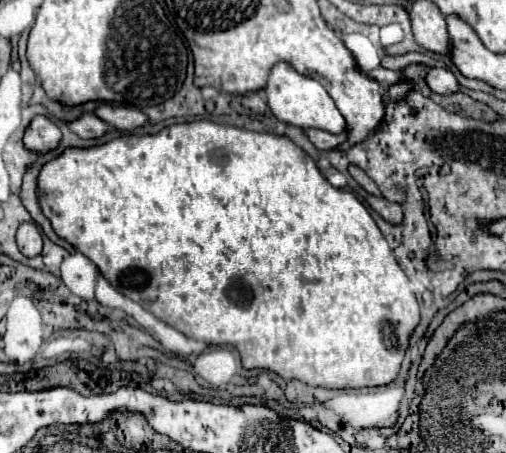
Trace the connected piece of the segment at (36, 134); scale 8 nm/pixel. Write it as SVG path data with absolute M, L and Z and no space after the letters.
M38 115L32 119L24 133L24 145L36 153L46 153L58 147L62 133L60 129L44 115Z

